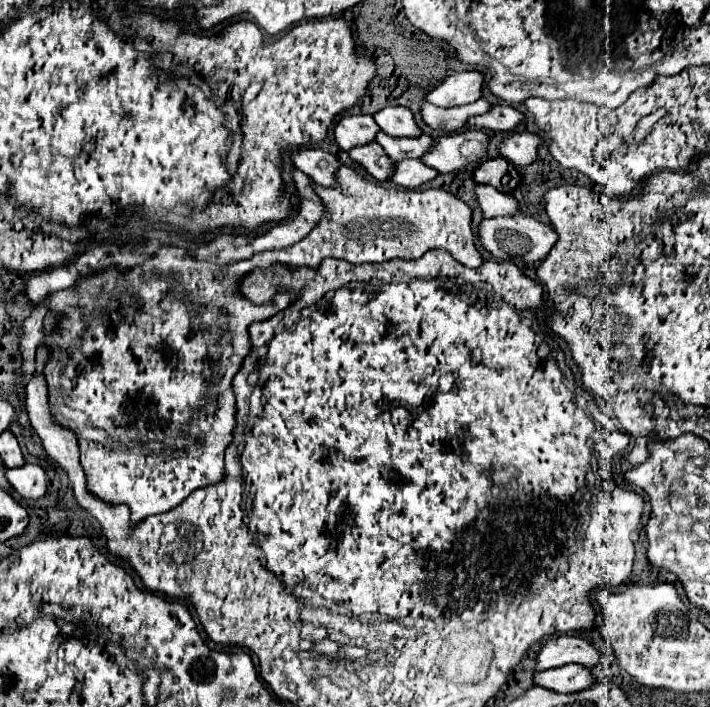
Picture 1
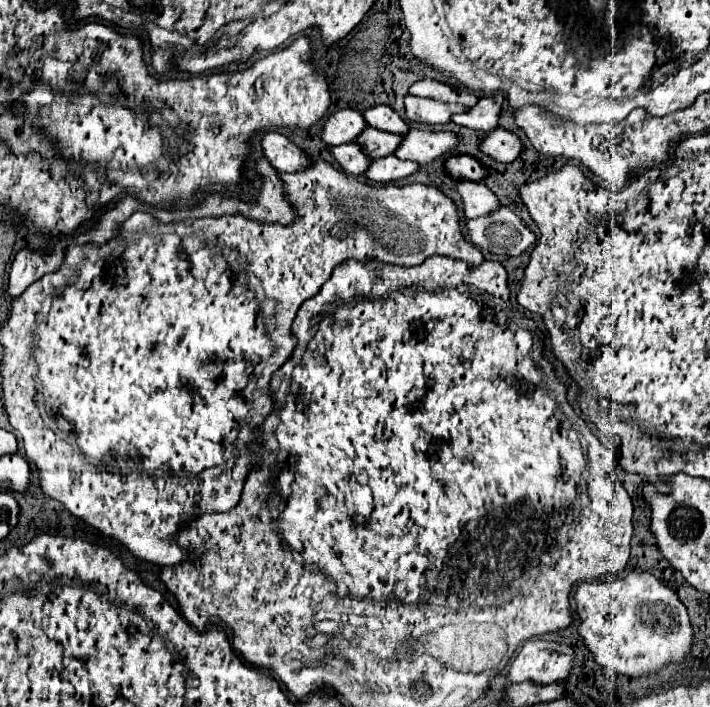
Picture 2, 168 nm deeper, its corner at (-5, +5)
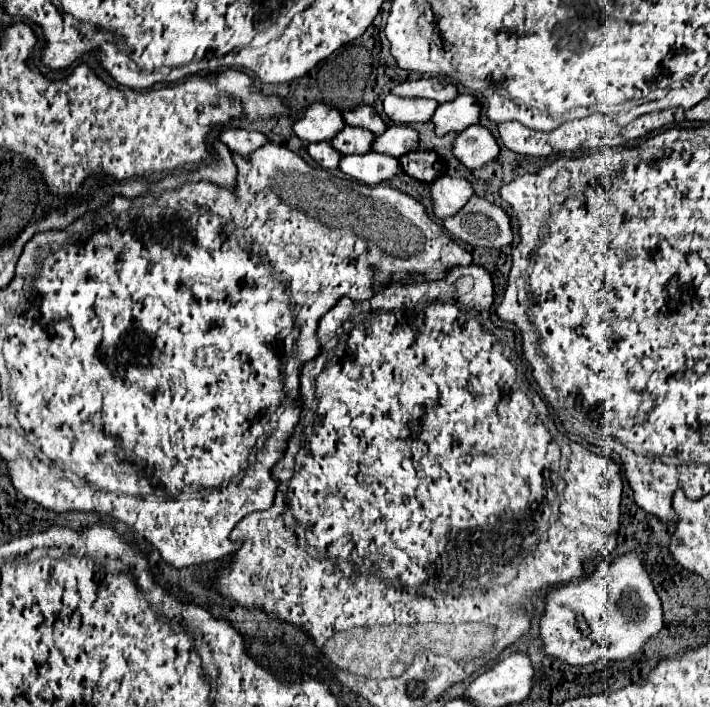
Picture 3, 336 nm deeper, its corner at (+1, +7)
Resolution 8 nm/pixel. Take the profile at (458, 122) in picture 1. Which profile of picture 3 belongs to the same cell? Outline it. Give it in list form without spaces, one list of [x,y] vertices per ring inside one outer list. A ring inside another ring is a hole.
[[[388,93],[384,97],[384,113],[394,123],[418,123],[430,121],[432,111],[436,111],[438,103],[434,99],[400,99],[398,95]]]

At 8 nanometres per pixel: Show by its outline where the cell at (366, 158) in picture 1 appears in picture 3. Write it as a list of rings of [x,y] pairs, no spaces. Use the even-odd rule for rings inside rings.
[[[324,141],[308,145],[308,153],[312,159],[316,159],[326,169],[336,169],[342,159],[342,155],[330,143],[324,143]]]

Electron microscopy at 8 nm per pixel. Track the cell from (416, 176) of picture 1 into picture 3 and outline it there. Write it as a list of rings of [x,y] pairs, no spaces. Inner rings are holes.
[[[366,153],[366,155],[348,155],[340,161],[340,169],[366,185],[378,185],[382,181],[392,179],[400,171],[400,161],[390,155]]]

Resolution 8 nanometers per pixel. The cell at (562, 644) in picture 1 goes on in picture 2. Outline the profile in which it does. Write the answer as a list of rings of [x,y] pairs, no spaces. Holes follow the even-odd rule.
[[[526,641],[516,655],[506,681],[522,683],[530,681],[534,685],[548,685],[568,677],[572,669],[574,649],[564,643],[554,641]]]

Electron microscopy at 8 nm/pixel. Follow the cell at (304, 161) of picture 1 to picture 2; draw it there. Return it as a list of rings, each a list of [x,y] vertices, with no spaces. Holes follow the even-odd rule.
[[[274,131],[264,133],[260,145],[262,145],[264,157],[270,161],[270,165],[276,171],[294,173],[294,169],[302,169],[310,163],[310,161],[306,161],[304,151],[300,151],[292,141],[288,141],[280,133],[274,133]]]

